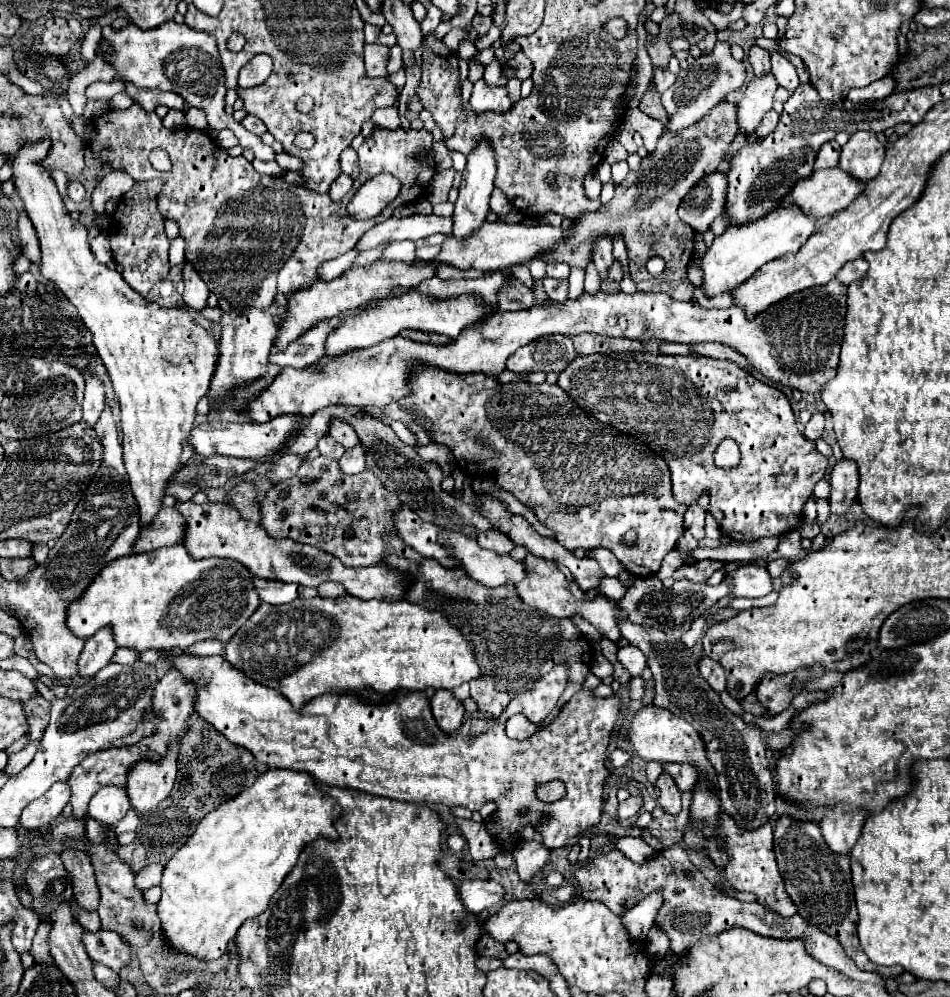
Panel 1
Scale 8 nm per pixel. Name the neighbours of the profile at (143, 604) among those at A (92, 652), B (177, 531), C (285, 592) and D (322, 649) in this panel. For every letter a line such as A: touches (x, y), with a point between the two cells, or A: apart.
A: touches (112, 634)
B: touches (156, 548)
C: touches (256, 590)
D: touches (243, 624)

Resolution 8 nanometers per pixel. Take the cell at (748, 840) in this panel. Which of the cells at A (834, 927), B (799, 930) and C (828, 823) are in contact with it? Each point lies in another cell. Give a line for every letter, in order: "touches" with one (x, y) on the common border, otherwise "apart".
A: touches (780, 873)
B: touches (775, 911)
C: apart

